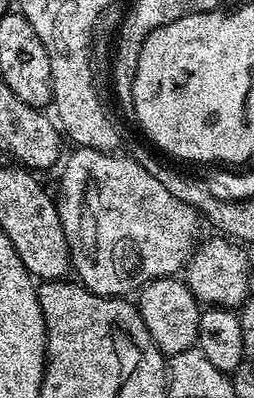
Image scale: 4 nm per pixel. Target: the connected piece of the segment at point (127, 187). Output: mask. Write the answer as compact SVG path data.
M79 146L71 149L70 159L69 154L65 159L64 165L61 167L62 179L58 182L58 194L56 190L56 201L58 204L58 215L60 216L60 224L64 228L64 236L70 245L70 264L73 273L76 275L77 281L85 286L87 290L91 290L94 294L99 294L105 298L125 297L137 293L143 286L149 282L154 282L156 279L164 277L173 277L177 275L188 263L191 254L194 252L194 247L197 246L200 235L198 228L202 225L200 216L193 206L178 200L175 196L167 191L166 187L156 180L148 170L142 168L140 164L125 154L117 154L104 150L93 150L92 148L84 148Z

